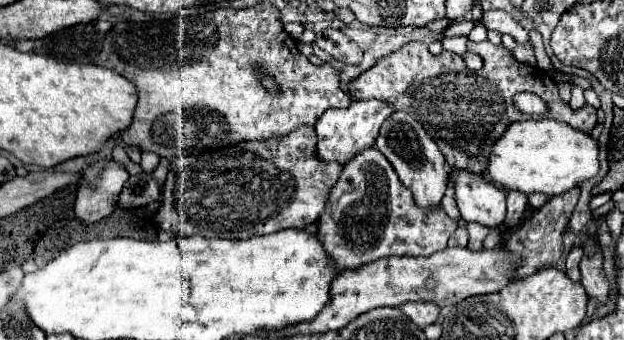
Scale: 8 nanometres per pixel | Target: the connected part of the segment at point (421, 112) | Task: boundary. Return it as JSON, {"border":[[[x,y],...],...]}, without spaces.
{"border":[[[488,39],[480,43],[470,41],[468,51],[482,57],[484,67],[480,71],[470,71],[464,59],[456,53],[442,51],[440,55],[432,55],[426,43],[410,41],[352,79],[348,83],[348,95],[356,101],[388,101],[394,105],[394,109],[402,111],[414,109],[414,117],[420,119],[420,123],[428,129],[430,137],[446,157],[446,163],[454,169],[466,169],[472,173],[486,171],[486,157],[494,141],[510,123],[528,119],[528,115],[520,113],[512,103],[512,97],[520,91],[534,91],[540,95],[548,103],[552,119],[564,121],[570,127],[586,133],[594,129],[596,109],[584,105],[582,109],[572,111],[568,103],[560,99],[556,83],[546,71],[518,63],[504,45],[492,45]]]}

